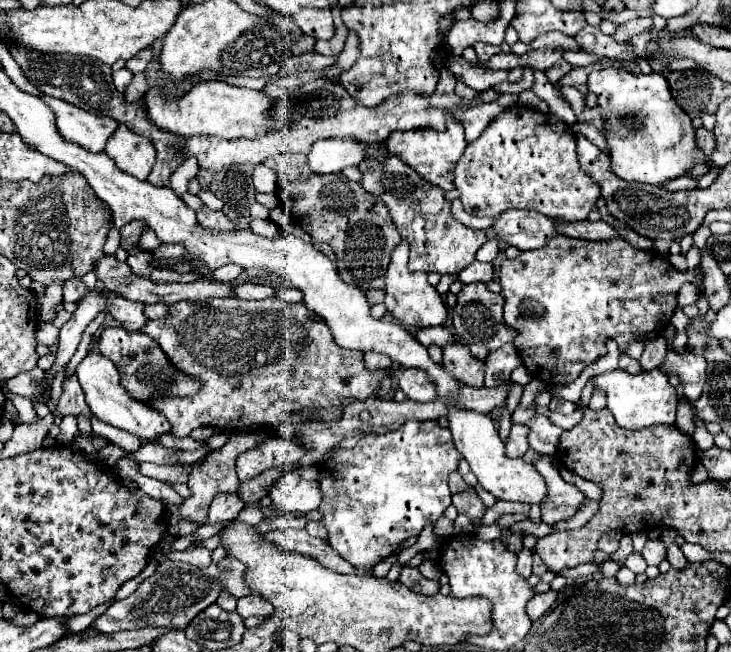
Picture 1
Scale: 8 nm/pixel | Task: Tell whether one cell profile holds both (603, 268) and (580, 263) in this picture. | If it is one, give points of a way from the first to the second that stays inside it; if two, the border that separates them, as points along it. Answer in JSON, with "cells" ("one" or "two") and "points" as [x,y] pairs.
{"cells":"one","points":[[591,267]]}

